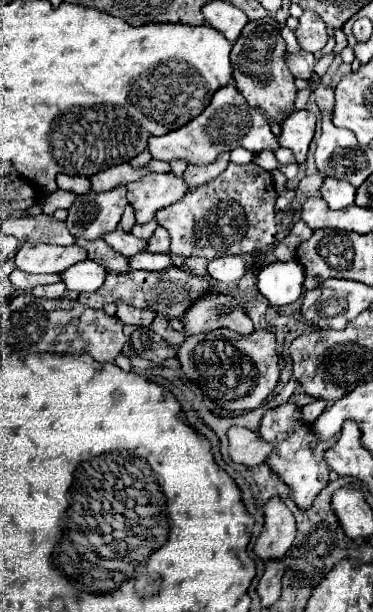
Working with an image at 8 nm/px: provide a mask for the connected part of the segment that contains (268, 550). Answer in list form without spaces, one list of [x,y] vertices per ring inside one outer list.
[[[270,498],[264,504],[266,524],[262,534],[256,538],[254,552],[266,562],[272,558],[284,558],[296,536],[296,520],[288,506],[278,498]]]

